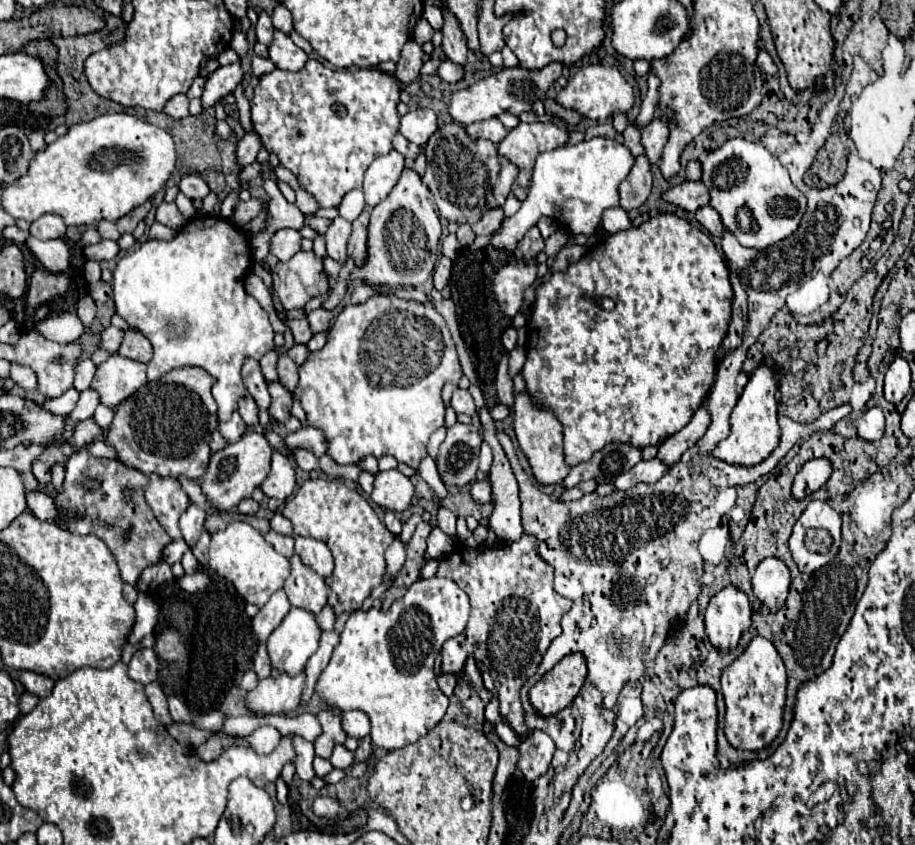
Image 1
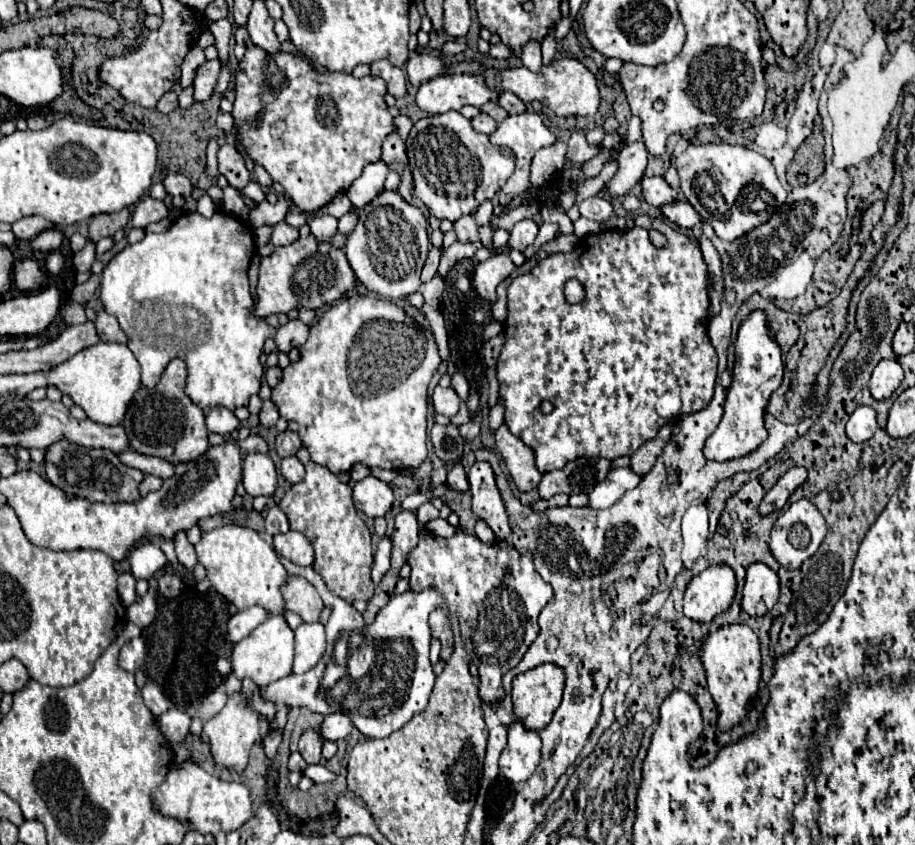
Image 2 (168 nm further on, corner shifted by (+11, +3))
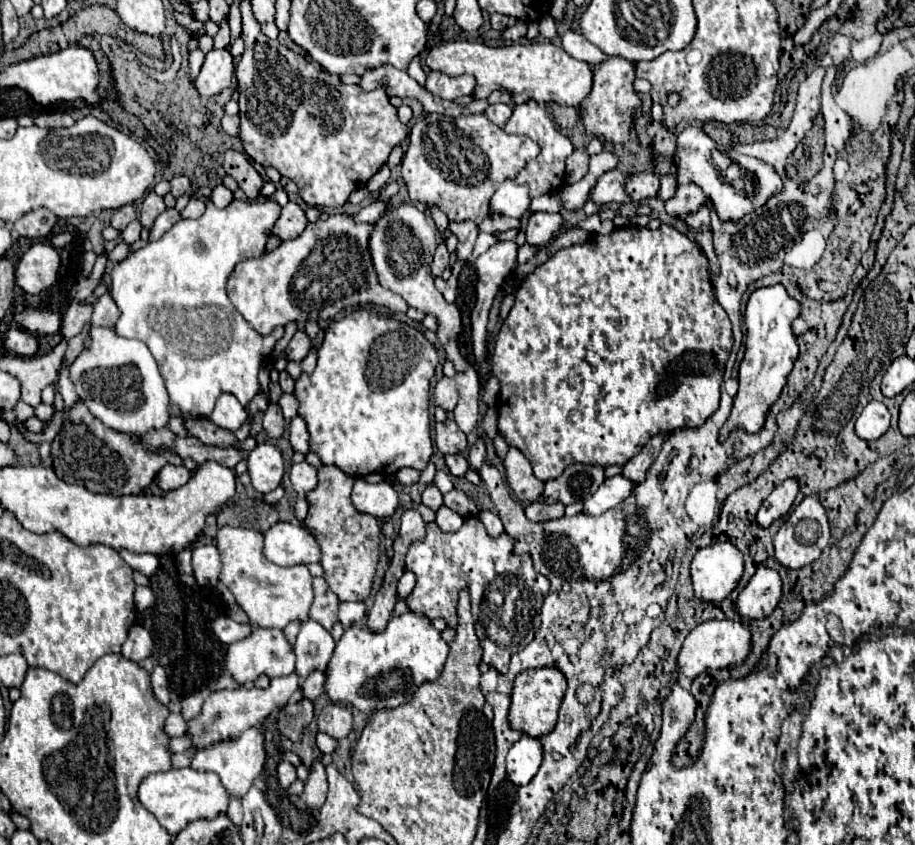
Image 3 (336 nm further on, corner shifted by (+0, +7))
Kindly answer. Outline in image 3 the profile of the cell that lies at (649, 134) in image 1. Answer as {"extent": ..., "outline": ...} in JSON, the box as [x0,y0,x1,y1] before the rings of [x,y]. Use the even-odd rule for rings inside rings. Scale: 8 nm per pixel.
{"extent":[590,170,626,206],"outline":[[[608,170],[604,172],[596,186],[592,188],[590,200],[598,206],[608,206],[608,204],[626,204],[626,190],[622,188],[622,180],[626,174],[620,170]]]}

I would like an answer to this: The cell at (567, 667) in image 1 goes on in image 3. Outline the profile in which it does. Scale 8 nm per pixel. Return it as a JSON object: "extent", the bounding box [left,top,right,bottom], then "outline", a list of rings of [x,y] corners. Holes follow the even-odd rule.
{"extent":[508,668,566,738],"outline":[[[534,668],[520,672],[514,680],[514,688],[510,694],[512,702],[508,710],[508,726],[532,738],[546,736],[548,732],[552,732],[556,724],[564,692],[566,692],[566,678],[556,668]]]}

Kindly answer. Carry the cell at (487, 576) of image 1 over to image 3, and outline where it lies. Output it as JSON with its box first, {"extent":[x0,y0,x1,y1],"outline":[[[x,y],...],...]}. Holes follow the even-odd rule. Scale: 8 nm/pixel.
{"extent":[406,516,550,672],"outline":[[[470,516],[464,520],[458,532],[442,532],[436,522],[428,522],[426,540],[414,542],[406,554],[406,570],[416,574],[414,592],[406,600],[408,608],[412,612],[424,612],[424,616],[442,616],[446,620],[448,600],[456,600],[458,588],[468,586],[472,596],[472,614],[476,620],[476,634],[484,648],[484,662],[488,666],[494,666],[498,672],[506,672],[510,656],[534,640],[534,632],[540,626],[538,608],[542,606],[542,596],[548,592],[546,588],[550,588],[548,578],[544,578],[534,570],[530,556],[516,556],[512,552],[512,544],[514,540],[510,540],[510,536],[506,534],[500,534],[498,538],[488,536],[484,524],[478,518]]]}

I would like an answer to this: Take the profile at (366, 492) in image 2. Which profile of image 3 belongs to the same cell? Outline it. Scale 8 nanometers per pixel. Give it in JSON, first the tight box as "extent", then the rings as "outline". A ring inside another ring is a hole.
{"extent":[352,478,398,520],"outline":[[[358,478],[352,488],[352,504],[362,514],[386,520],[394,514],[398,506],[398,494],[392,488],[392,484],[386,482],[370,484],[364,478]]]}

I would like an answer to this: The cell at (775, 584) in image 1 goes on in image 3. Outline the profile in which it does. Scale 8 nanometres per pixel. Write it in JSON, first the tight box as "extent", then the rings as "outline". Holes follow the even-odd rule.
{"extent":[736,568,782,618],"outline":[[[758,568],[746,588],[738,594],[736,606],[742,618],[766,618],[782,596],[782,580],[772,568]]]}

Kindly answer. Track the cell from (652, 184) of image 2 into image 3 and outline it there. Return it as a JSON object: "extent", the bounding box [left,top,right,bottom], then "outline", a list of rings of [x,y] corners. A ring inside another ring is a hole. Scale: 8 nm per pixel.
{"extent":[624,172,660,202],"outline":[[[652,172],[628,174],[624,182],[624,190],[632,202],[640,202],[644,198],[654,198],[660,188],[660,178]]]}

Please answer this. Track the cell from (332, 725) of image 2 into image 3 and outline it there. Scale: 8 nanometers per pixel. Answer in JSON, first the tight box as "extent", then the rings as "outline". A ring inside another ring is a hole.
{"extent":[318,704,352,740],"outline":[[[328,704],[318,716],[318,730],[330,734],[334,740],[342,740],[352,730],[352,712],[338,704]]]}

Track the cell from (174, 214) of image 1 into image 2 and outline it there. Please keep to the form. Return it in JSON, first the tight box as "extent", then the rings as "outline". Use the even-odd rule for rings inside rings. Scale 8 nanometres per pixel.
{"extent":[131,196,167,228],"outline":[[[147,196],[145,200],[141,200],[135,210],[133,210],[133,218],[131,224],[135,228],[145,228],[151,222],[159,222],[167,218],[167,206],[161,200],[155,200],[151,196]]]}

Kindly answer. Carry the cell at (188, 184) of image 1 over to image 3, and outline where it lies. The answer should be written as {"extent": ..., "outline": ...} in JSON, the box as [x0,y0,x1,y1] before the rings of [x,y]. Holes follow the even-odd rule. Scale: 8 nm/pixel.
{"extent":[170,176,192,198],"outline":[[[176,176],[176,178],[170,180],[170,184],[172,184],[172,194],[174,194],[174,198],[180,198],[180,196],[192,192],[190,180],[188,180],[186,176]]]}

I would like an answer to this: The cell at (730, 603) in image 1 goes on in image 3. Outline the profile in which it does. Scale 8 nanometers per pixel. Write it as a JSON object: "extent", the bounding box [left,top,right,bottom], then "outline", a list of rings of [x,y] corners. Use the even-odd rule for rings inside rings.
{"extent":[690,542,744,602],"outline":[[[718,542],[694,554],[690,572],[696,596],[720,602],[736,588],[744,572],[744,558],[732,542]]]}

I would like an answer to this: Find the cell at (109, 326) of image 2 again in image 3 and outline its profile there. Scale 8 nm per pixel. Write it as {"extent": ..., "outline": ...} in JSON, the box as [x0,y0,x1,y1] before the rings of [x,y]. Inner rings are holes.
{"extent":[92,292,120,328],"outline":[[[106,292],[106,294],[102,294],[92,306],[94,306],[92,326],[106,326],[106,328],[112,328],[114,322],[118,320],[118,316],[120,316],[118,306],[114,304],[112,296]]]}

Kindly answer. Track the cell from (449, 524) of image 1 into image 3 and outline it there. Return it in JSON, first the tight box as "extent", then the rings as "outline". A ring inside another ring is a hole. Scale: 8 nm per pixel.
{"extent":[422,484,442,512],"outline":[[[428,484],[426,490],[422,492],[422,504],[436,512],[442,506],[442,492],[434,484]]]}

